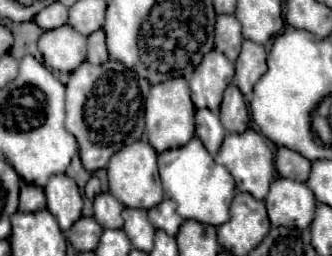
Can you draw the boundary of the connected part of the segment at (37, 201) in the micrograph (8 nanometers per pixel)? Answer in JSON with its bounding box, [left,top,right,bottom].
[19,183,45,213]

